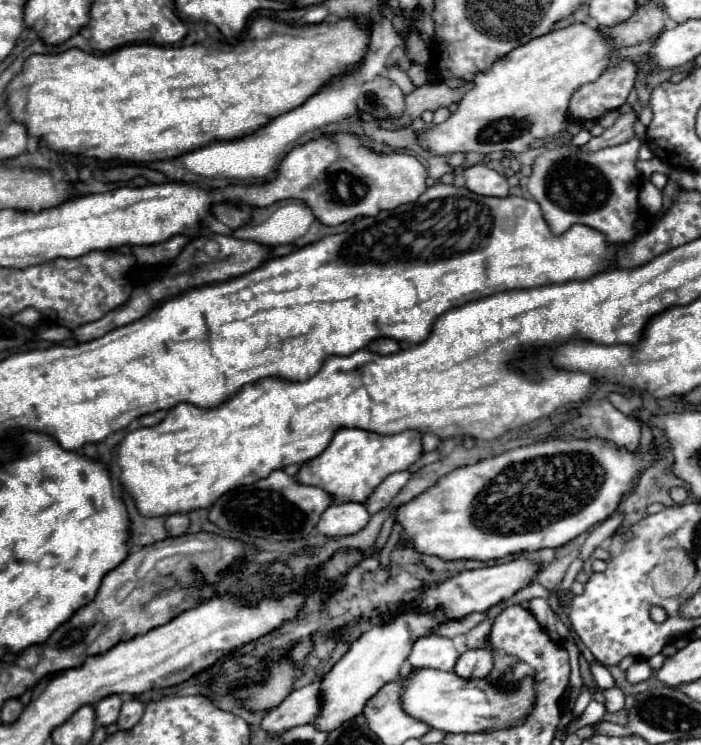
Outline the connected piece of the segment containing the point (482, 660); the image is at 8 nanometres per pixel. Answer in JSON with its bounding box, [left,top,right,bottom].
[454,649,492,677]

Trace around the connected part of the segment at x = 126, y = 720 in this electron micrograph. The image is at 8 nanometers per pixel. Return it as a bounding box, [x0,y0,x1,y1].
[118,697,144,729]

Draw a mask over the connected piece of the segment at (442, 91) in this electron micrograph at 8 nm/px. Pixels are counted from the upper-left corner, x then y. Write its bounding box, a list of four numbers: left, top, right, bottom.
[392,81,474,127]

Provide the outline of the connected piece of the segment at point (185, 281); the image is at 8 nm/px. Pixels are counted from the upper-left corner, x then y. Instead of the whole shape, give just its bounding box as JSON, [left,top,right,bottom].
[72,233,272,343]

